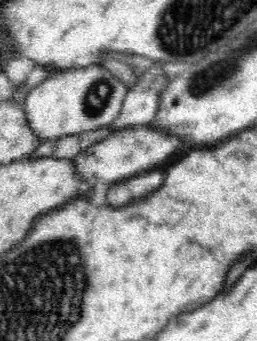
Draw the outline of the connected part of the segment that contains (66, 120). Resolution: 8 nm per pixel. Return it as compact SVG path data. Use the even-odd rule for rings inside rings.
M100 64L56 72L35 86L22 105L26 120L40 141L75 136L112 124L130 89Z

